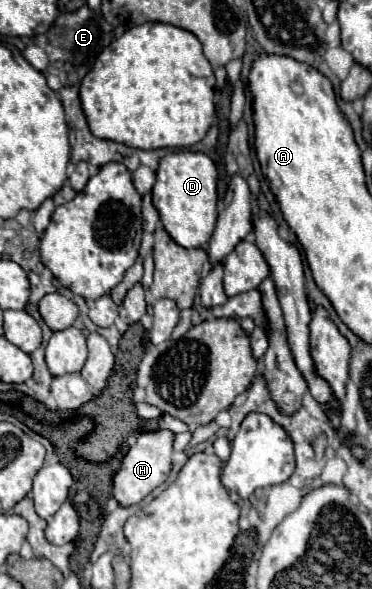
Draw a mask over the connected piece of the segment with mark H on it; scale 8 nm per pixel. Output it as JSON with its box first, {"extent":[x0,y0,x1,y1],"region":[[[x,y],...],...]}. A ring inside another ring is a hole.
{"extent":[113,430,175,506],"region":[[[153,430],[153,432],[143,432],[137,438],[137,444],[133,444],[127,452],[127,456],[121,460],[121,468],[113,478],[113,496],[121,506],[131,506],[139,504],[147,494],[151,494],[157,486],[161,486],[171,468],[171,456],[173,456],[173,440],[175,434],[171,430]]]}

